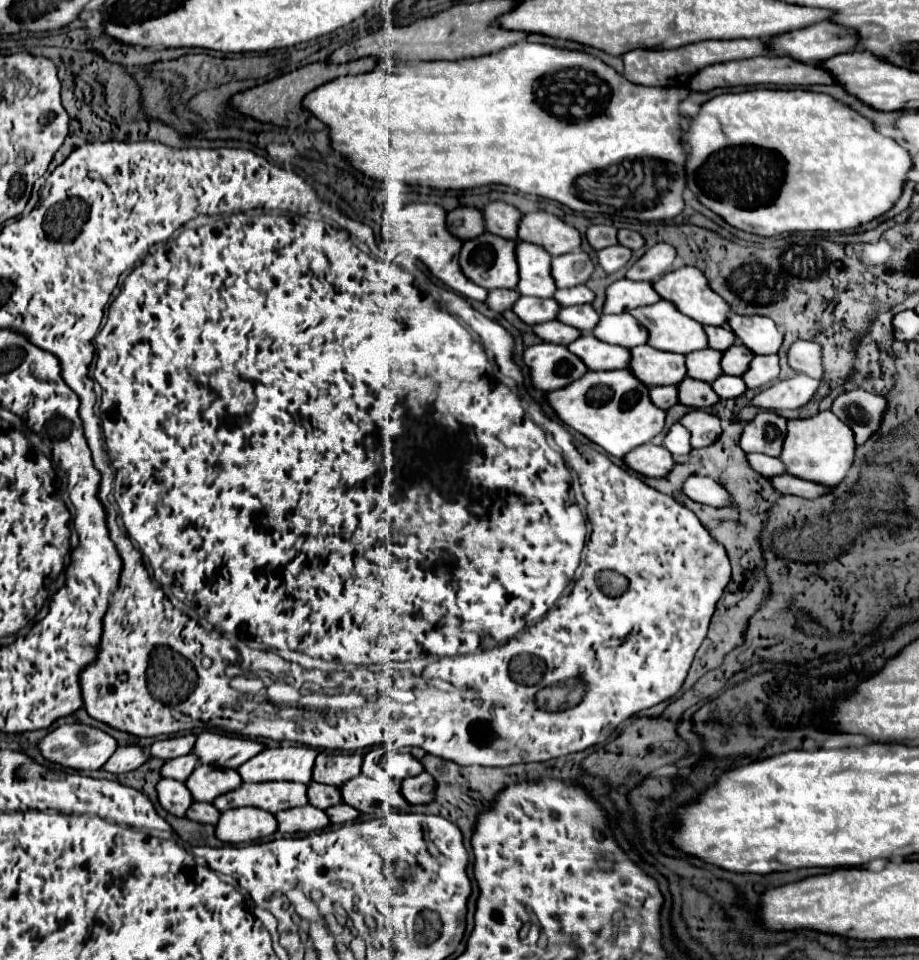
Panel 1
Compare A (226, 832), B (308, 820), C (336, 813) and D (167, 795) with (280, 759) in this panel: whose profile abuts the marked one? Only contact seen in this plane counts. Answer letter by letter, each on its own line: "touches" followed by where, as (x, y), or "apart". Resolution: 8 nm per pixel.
A: apart
B: apart
C: apart
D: apart

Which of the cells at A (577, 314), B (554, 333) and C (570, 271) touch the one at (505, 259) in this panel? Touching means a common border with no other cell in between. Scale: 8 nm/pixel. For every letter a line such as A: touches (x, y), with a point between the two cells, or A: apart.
A: apart
B: apart
C: apart

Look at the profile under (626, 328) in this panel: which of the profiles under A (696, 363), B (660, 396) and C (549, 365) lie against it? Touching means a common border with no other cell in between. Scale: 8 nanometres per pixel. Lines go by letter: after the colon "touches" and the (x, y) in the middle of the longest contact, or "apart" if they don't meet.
A: apart
B: apart
C: apart

